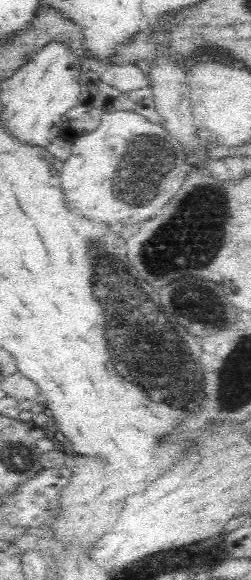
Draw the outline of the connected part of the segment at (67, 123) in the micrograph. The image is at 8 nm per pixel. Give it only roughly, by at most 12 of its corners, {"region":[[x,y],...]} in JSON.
{"region":[[82,73],[78,101],[61,117],[62,137],[96,129],[102,113],[130,110],[160,125],[149,87],[122,92]]}

